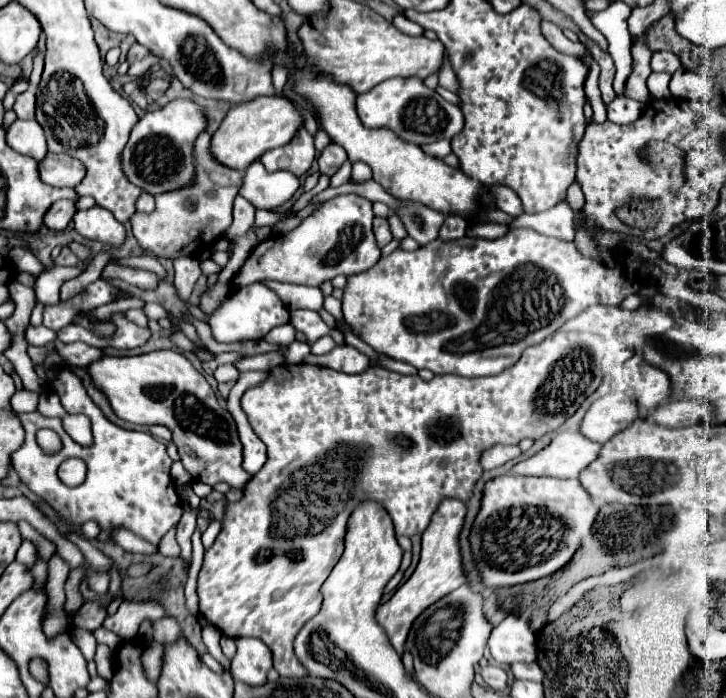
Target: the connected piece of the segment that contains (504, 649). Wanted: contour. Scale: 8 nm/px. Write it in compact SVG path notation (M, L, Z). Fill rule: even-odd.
M521 613L507 615L489 637L489 651L497 663L533 663L537 659L535 633Z

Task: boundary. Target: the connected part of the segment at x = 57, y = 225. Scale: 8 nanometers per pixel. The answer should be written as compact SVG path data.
M61 199L61 201L53 203L53 207L45 215L43 225L47 225L53 231L63 231L69 225L71 217L75 215L75 211L77 211L75 203L77 203L75 199Z

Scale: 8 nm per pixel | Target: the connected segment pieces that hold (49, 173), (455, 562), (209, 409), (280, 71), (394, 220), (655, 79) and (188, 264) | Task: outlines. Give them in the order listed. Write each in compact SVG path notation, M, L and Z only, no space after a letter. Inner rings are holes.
M47 153L39 163L41 179L53 187L75 187L85 177L85 165L65 153Z
M457 499L441 501L437 513L431 517L429 527L423 531L421 561L419 561L415 573L411 575L411 579L407 583L403 583L395 591L395 595L387 603L379 605L379 609L377 609L377 623L383 625L385 633L389 635L389 641L397 653L403 653L407 633L409 633L413 621L417 619L417 615L421 615L431 603L439 601L441 597L455 591L457 587L461 587L467 581L467 575L463 569L463 559L461 559L461 547L459 547L459 533L465 523L465 513L467 513L467 509L461 501L457 501Z
M151 351L133 357L103 355L87 365L87 373L93 385L103 391L119 419L137 425L159 423L169 427L173 443L179 449L181 463L195 481L203 481L211 487L223 481L235 489L243 489L247 485L251 475L241 467L243 447L235 421L227 409L219 407L213 389L185 355L177 351Z
M276 66L272 71L272 81L277 95L283 95L283 88L287 82L287 71L280 66Z
M389 215L389 225L391 225L391 233L393 233L395 239L405 239L407 237L405 225L401 223L401 219L397 215Z
M651 73L647 79L647 87L653 97L671 97L669 81L671 81L669 73Z
M179 257L173 261L173 267L175 267L175 281L173 283L177 287L179 299L187 303L197 279L201 277L199 261L195 257Z

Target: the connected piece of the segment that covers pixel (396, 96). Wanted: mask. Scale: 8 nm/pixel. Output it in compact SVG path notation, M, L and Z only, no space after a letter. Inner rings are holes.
M387 79L357 97L357 115L369 129L391 129L405 143L425 145L451 139L463 129L463 113L457 105L445 101L437 91L419 79Z

